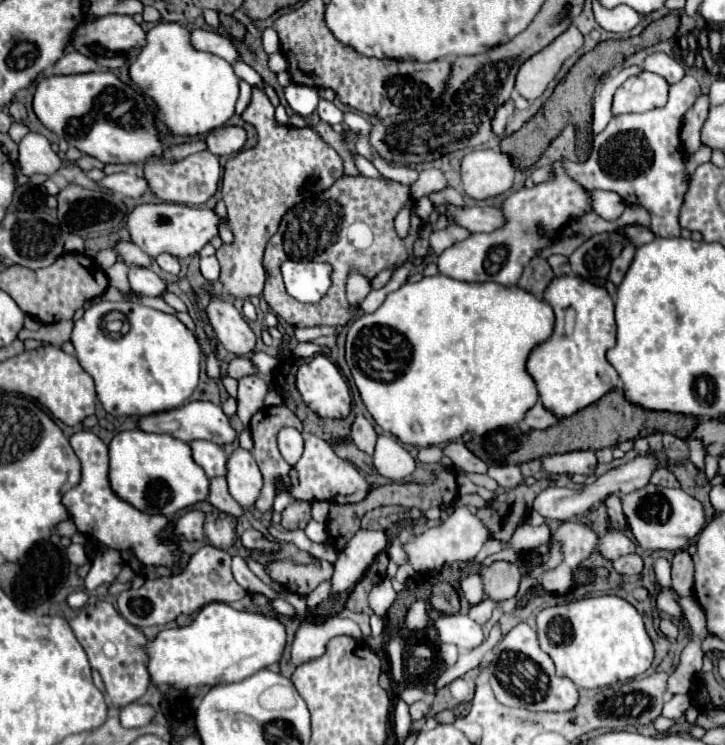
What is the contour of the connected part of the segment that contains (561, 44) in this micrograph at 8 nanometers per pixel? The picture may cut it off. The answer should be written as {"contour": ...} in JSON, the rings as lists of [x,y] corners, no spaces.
{"contour":[[[570,26],[566,32],[562,32],[548,48],[540,50],[536,56],[530,56],[516,74],[516,92],[524,96],[526,100],[536,100],[550,80],[558,74],[562,62],[570,58],[580,46],[584,44],[584,38],[576,26]]]}

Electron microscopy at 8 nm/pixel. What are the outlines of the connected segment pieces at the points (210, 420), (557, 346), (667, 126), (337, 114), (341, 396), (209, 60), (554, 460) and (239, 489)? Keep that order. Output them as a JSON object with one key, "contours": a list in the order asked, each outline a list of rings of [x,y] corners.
{"contours":[[[[188,402],[182,408],[170,410],[170,412],[162,412],[162,414],[152,414],[152,416],[144,416],[138,420],[138,428],[142,432],[156,432],[156,434],[170,434],[186,444],[190,444],[192,440],[210,440],[218,446],[222,444],[230,444],[236,438],[236,432],[232,430],[226,414],[222,412],[220,406],[212,404],[212,402]]],[[[576,276],[554,278],[546,288],[544,298],[554,308],[556,328],[546,342],[532,350],[528,372],[538,386],[540,402],[562,418],[594,404],[618,386],[618,372],[606,362],[606,350],[616,344],[614,302],[606,288]]],[[[684,76],[684,80],[670,86],[670,96],[668,96],[666,106],[654,108],[654,110],[644,112],[644,114],[620,114],[620,116],[614,116],[610,120],[610,124],[600,134],[594,136],[590,158],[586,162],[578,164],[578,172],[574,172],[570,162],[566,162],[568,172],[586,190],[610,190],[610,192],[620,194],[626,204],[644,206],[650,212],[650,218],[652,218],[650,230],[656,236],[660,236],[660,238],[676,238],[676,236],[680,236],[678,212],[680,212],[680,206],[684,202],[684,196],[686,196],[688,184],[690,184],[690,174],[688,174],[688,170],[684,166],[684,152],[682,152],[682,142],[680,142],[680,124],[682,124],[682,116],[696,102],[696,98],[700,94],[702,94],[702,90],[700,90],[700,84],[696,82],[696,78]]],[[[320,98],[316,110],[318,110],[320,118],[322,118],[324,122],[328,122],[328,124],[340,124],[340,122],[342,122],[342,110],[340,110],[334,102],[328,102],[328,100]]],[[[322,354],[304,362],[296,386],[304,402],[322,418],[346,418],[350,414],[350,390],[338,368]]],[[[158,22],[146,32],[146,44],[130,64],[128,74],[142,94],[156,104],[158,120],[172,136],[204,136],[224,126],[234,114],[240,80],[232,64],[192,48],[190,30],[178,22]]],[[[592,450],[586,452],[568,452],[568,454],[558,454],[558,456],[548,456],[544,458],[544,472],[546,474],[582,474],[582,476],[592,476],[596,470],[596,454]]],[[[236,448],[228,456],[226,464],[226,480],[232,498],[246,510],[254,508],[254,502],[262,488],[262,474],[252,458],[252,454],[244,448]]]]}

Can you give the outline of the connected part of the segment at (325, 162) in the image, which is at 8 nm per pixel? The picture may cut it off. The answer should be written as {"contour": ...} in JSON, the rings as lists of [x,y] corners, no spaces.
{"contour":[[[252,86],[252,98],[242,118],[256,126],[258,144],[232,156],[222,176],[222,200],[228,208],[228,226],[234,234],[234,242],[222,244],[216,258],[220,262],[220,282],[224,284],[222,298],[228,302],[262,294],[266,280],[262,268],[264,246],[278,230],[282,216],[310,192],[324,192],[344,176],[342,158],[312,128],[278,126],[274,122],[274,106],[264,90]]]}

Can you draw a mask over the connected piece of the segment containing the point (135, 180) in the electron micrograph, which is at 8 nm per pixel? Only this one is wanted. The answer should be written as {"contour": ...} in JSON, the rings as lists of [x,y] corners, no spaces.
{"contour":[[[118,172],[118,174],[106,176],[98,184],[110,188],[112,192],[130,196],[130,198],[140,198],[148,190],[148,180],[146,178],[140,178],[140,176],[132,174],[132,172]]]}

